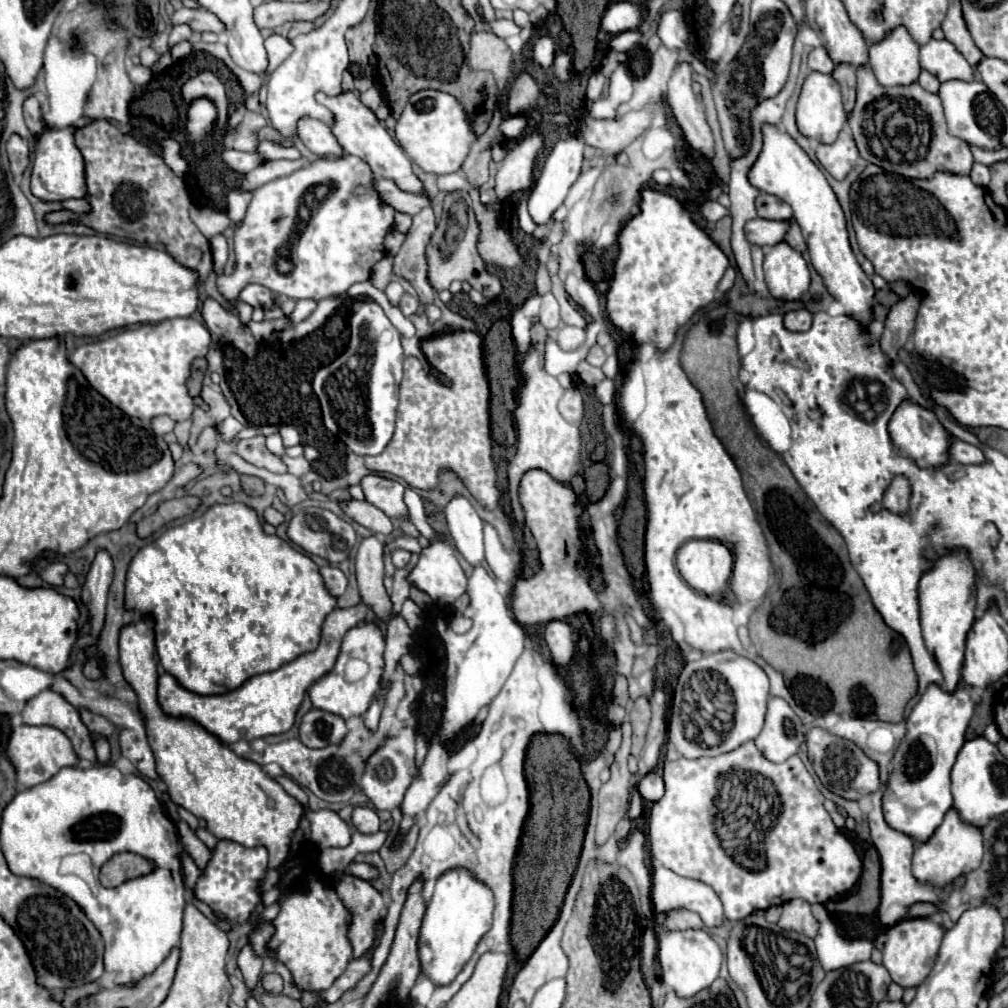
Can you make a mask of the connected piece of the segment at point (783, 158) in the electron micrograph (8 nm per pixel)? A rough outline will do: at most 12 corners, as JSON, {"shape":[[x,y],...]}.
{"shape":[[773,125],[749,171],[791,205],[811,265],[847,317],[873,321],[875,287],[851,251],[821,169]]}

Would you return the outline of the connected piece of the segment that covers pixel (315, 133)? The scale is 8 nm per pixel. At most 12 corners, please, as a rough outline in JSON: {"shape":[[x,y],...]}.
{"shape":[[299,121],[299,139],[319,157],[343,157],[343,147],[321,121]]}

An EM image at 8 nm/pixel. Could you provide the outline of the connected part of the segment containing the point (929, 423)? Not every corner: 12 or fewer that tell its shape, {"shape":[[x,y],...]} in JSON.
{"shape":[[903,399],[887,431],[921,469],[951,461],[935,409]]}

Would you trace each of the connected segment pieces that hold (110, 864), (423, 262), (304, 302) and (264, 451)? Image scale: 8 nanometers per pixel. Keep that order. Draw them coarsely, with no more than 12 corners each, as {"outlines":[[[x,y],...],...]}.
{"outlines":[[[117,853],[101,867],[101,877],[117,887],[149,875],[153,863],[135,853]],[[433,209],[419,211],[393,257],[393,275],[415,287],[425,313],[431,303],[425,249],[435,231]],[[313,299],[297,301],[289,315],[291,327],[301,323],[315,309]],[[265,437],[239,441],[245,461],[273,473],[285,473],[283,459],[265,447]]]}

